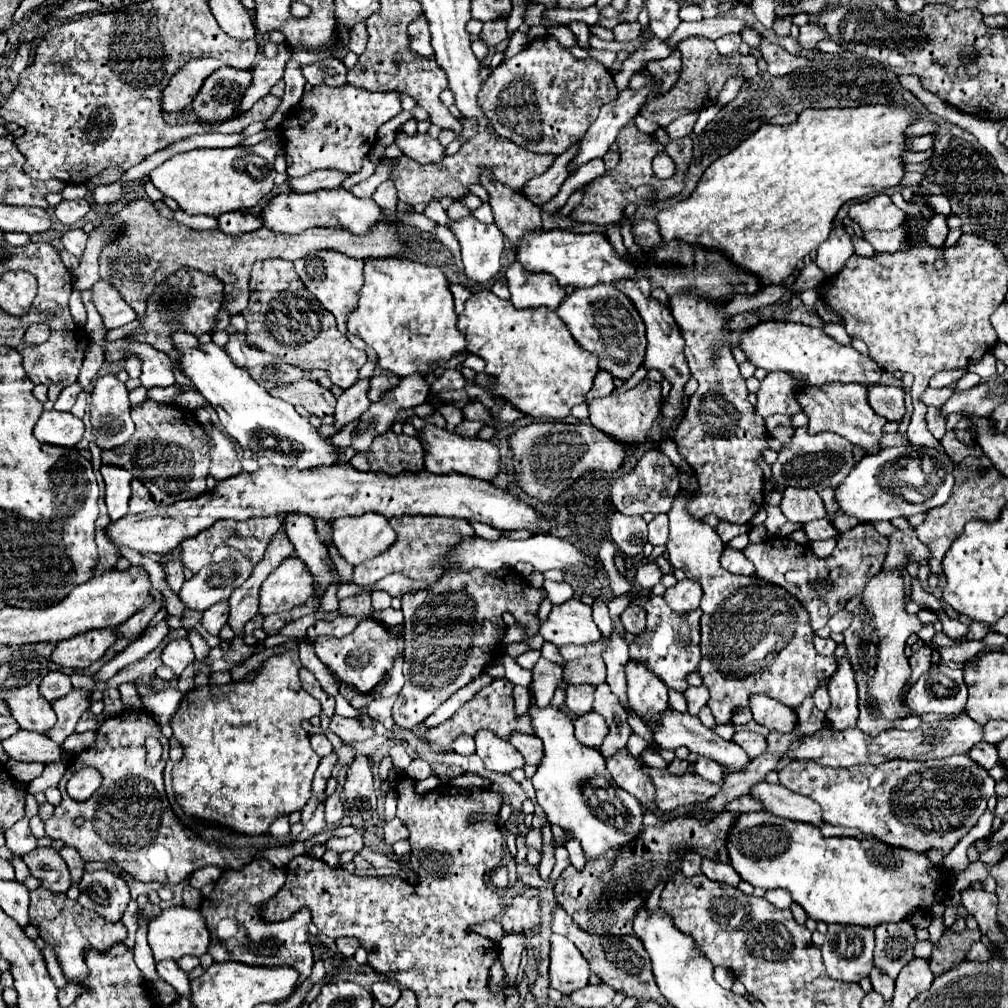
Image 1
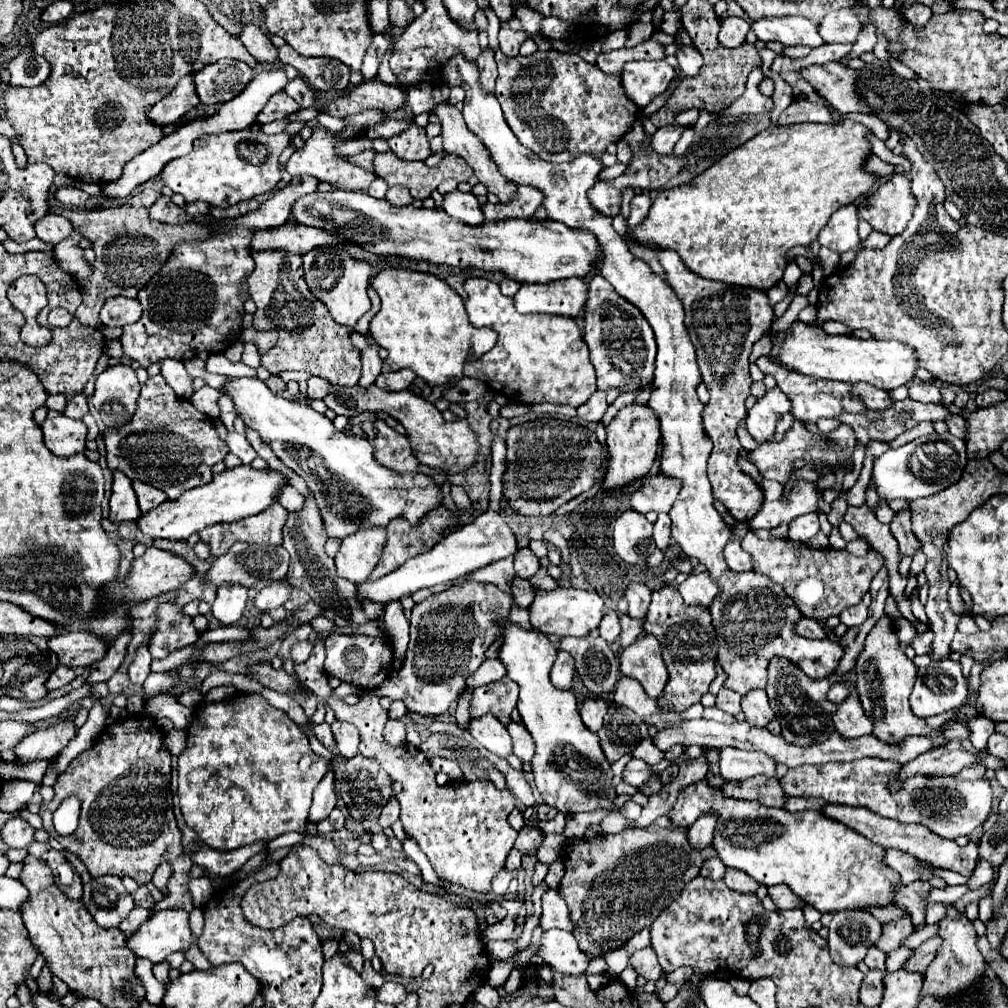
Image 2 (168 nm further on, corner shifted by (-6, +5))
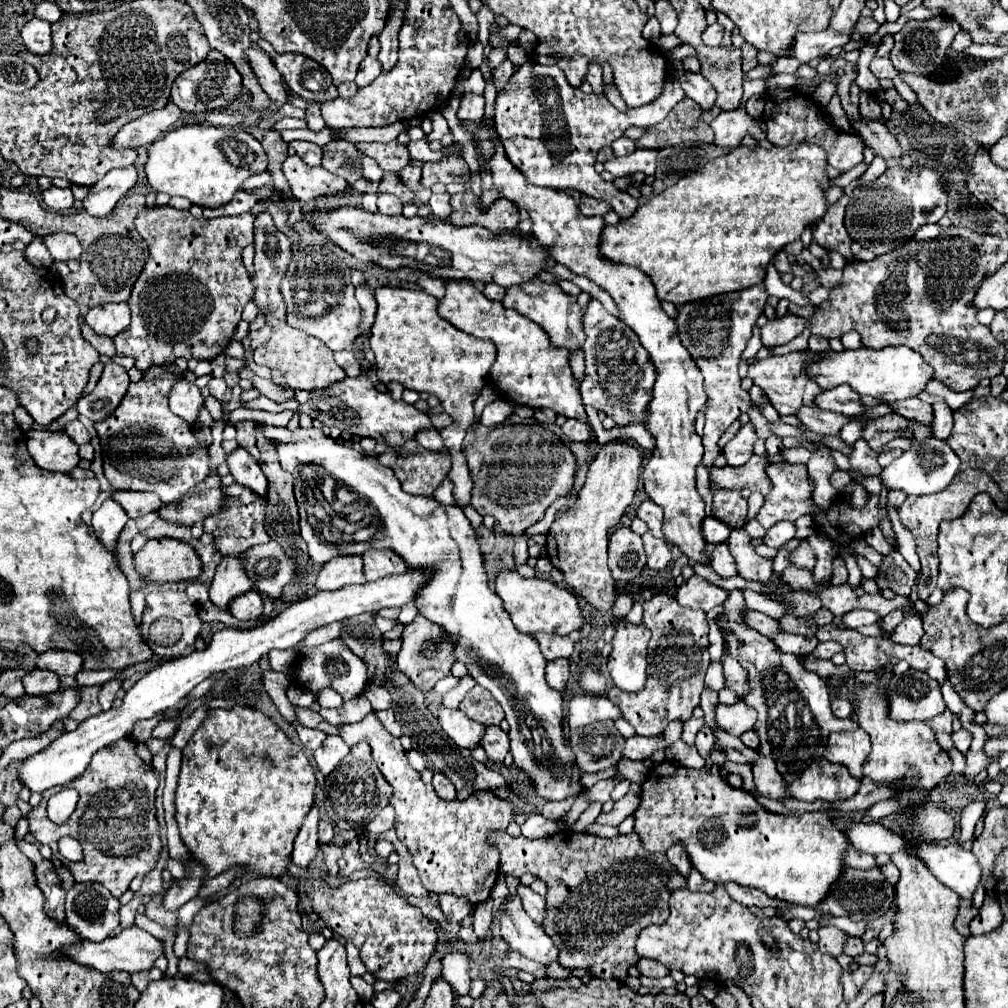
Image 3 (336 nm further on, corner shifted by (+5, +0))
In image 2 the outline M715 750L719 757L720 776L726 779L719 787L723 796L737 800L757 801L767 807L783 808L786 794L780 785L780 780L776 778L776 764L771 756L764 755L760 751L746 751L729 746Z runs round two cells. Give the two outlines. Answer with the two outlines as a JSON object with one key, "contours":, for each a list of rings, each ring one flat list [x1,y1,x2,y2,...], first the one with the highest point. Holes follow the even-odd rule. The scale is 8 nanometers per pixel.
{"contours":[[[735,747,716,748,721,777,726,780,744,780,754,775,776,778,775,760,760,751,746,751]],[[762,774,744,780,726,780,719,787,719,791,726,797,757,801,767,807,783,808,786,802,780,780]]]}

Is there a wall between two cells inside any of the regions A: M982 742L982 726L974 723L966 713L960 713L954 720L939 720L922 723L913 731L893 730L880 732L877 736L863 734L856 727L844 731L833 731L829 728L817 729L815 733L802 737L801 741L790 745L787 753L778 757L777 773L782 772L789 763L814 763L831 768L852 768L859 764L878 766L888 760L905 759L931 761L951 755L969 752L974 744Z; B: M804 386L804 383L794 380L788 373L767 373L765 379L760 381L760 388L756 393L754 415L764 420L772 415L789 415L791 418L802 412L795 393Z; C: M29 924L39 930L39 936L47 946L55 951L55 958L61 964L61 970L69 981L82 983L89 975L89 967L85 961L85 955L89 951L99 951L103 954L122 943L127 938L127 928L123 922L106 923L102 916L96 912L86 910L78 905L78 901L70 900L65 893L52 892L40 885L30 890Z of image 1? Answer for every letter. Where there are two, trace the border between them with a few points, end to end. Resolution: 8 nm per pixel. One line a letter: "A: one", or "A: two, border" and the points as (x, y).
A: one
B: one
C: one

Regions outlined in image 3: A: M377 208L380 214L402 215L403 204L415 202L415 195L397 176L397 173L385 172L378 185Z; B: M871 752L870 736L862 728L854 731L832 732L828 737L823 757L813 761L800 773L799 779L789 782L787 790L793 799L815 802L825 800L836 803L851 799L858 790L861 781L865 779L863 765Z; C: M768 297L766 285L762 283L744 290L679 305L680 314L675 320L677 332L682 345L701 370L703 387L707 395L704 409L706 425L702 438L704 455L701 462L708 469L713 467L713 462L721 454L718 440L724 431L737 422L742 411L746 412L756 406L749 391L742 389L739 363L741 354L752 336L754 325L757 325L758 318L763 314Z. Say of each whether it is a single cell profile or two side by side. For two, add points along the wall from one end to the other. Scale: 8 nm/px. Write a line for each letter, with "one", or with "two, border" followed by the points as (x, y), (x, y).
A: two, border (379, 193), (391, 193), (403, 203)
B: two, border (823, 757), (833, 763), (841, 763), (860, 781)
C: one

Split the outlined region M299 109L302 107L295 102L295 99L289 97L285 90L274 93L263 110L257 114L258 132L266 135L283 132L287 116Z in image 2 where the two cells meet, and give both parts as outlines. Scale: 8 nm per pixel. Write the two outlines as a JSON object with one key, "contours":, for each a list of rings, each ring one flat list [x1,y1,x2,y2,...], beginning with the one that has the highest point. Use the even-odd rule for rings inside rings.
{"contours":[[[285,90,279,91,271,96,263,110,257,114,257,124,286,120,289,114,299,109,302,109,302,107,295,102,295,99,289,97]],[[275,120,270,123,260,123,258,124,258,132,266,135,272,135,279,132,283,132,286,125,286,120]]]}

